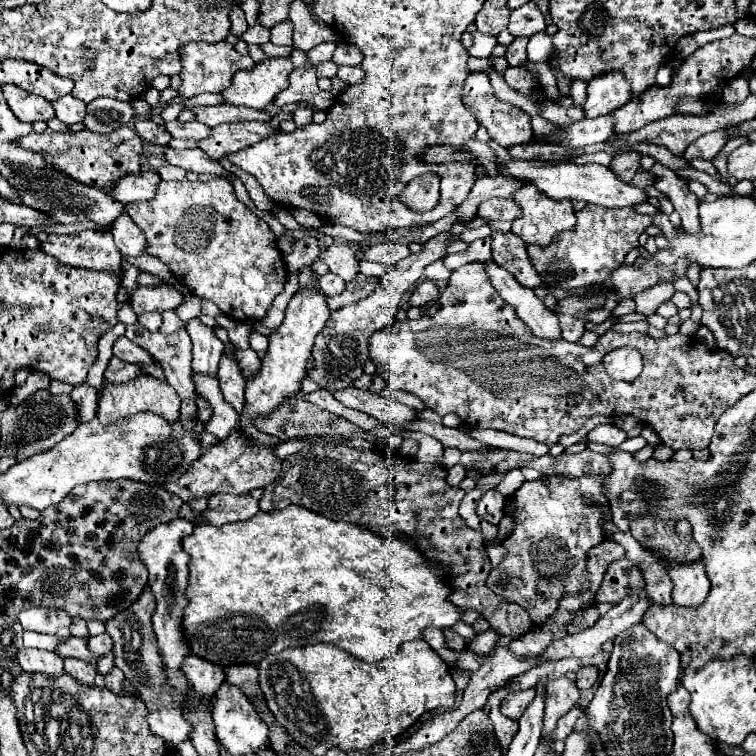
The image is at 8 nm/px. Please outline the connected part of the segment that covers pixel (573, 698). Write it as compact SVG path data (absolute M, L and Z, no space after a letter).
M561 676L557 680L549 682L549 692L545 696L545 728L543 728L543 736L551 734L557 726L557 720L569 712L579 700L579 688L577 684L567 678Z

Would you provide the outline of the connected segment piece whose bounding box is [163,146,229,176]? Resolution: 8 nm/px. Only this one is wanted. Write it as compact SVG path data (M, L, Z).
M167 146L163 150L163 156L165 156L165 160L169 164L179 166L179 168L183 168L187 172L195 172L195 174L217 174L217 176L227 176L229 174L217 160L211 160L199 148L173 150L173 148Z

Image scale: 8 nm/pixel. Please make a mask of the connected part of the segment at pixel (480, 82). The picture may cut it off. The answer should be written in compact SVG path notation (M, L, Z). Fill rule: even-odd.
M485 72L469 74L465 88L463 88L463 100L465 100L465 108L469 108L469 112L473 112L473 116L477 116L477 122L481 126L485 126L489 136L493 140L497 140L503 148L509 148L509 146L515 146L515 144L527 144L533 138L533 130L531 130L531 124L529 124L531 118L521 108L511 106L511 104L495 98L493 88L491 88Z

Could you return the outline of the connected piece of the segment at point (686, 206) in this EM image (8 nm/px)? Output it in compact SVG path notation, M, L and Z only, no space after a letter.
M655 162L651 170L647 170L653 180L655 180L655 188L671 200L671 204L675 206L675 210L681 216L681 224L685 226L687 232L697 232L699 228L699 218L697 218L697 206L699 200L697 196L687 188L687 180L679 178L673 170L669 170L667 166Z

